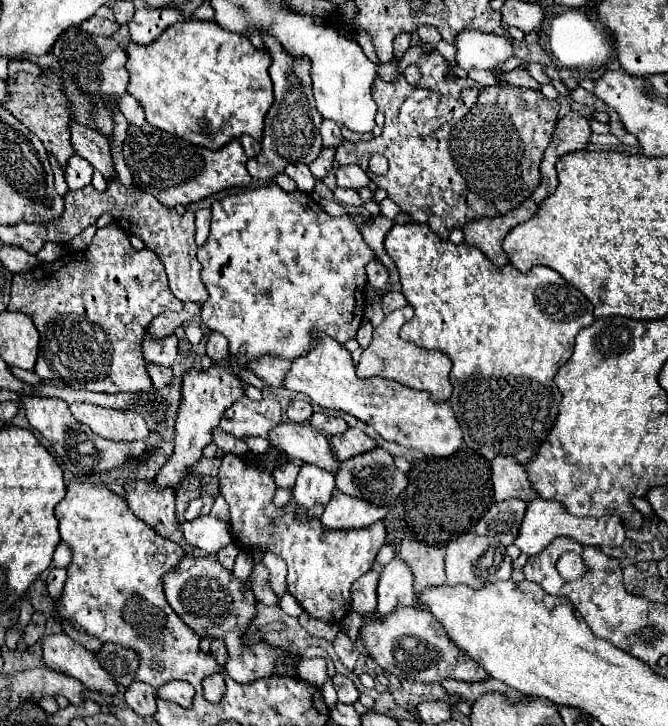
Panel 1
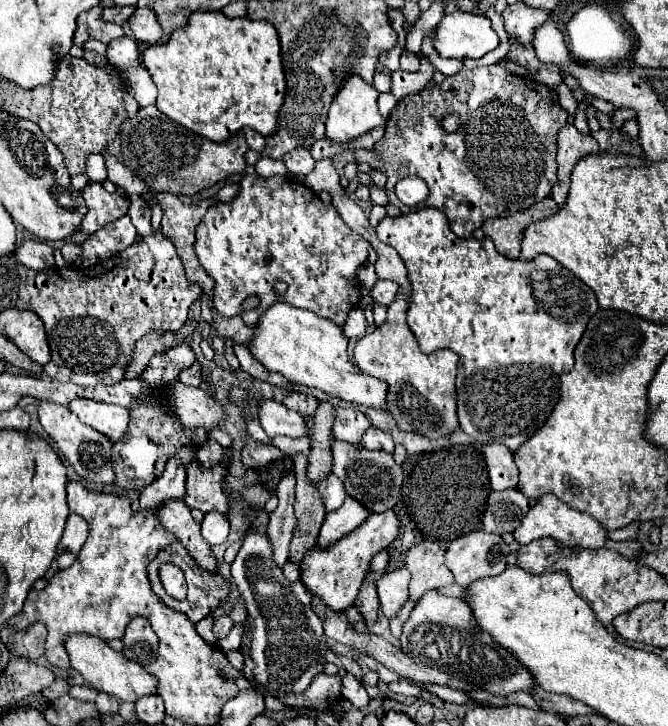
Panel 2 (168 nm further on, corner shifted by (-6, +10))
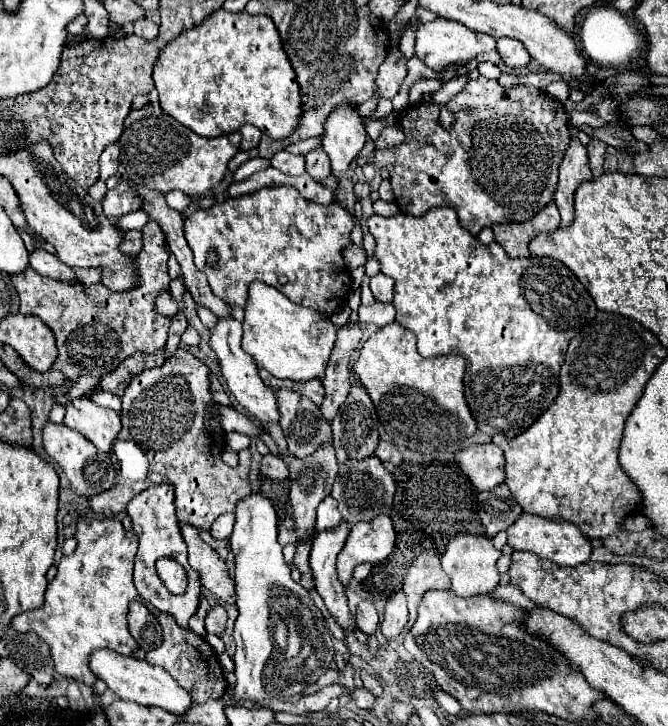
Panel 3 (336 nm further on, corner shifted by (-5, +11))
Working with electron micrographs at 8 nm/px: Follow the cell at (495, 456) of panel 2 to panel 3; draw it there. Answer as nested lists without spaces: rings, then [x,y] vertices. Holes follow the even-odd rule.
[[[470,445],[458,451],[456,465],[464,471],[476,491],[490,491],[504,481],[504,453],[498,445]]]

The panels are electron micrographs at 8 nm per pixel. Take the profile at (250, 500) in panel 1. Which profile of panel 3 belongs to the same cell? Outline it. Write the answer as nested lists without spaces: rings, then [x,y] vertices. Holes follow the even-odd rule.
[[[378,515],[374,521],[358,523],[350,527],[344,549],[338,555],[338,575],[346,585],[352,579],[352,571],[360,563],[382,563],[394,549],[396,533],[388,515]]]

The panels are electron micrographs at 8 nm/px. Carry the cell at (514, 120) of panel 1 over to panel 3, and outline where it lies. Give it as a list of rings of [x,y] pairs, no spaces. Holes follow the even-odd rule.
[[[478,77],[476,81],[470,81],[466,85],[466,89],[462,91],[462,95],[454,97],[454,125],[452,129],[442,129],[440,123],[438,123],[438,117],[440,117],[440,107],[434,105],[434,103],[424,103],[424,105],[414,105],[410,109],[406,109],[402,113],[402,121],[400,127],[406,135],[406,141],[398,147],[392,147],[392,149],[386,149],[386,151],[376,151],[374,153],[374,163],[376,167],[380,169],[388,169],[390,173],[390,183],[392,183],[392,191],[394,191],[394,197],[396,197],[396,203],[400,207],[402,213],[408,213],[408,215],[424,215],[428,209],[432,207],[452,207],[456,209],[458,213],[458,219],[460,219],[460,225],[464,225],[470,233],[480,233],[484,227],[492,227],[494,223],[522,223],[522,221],[528,221],[530,217],[534,217],[536,213],[540,213],[550,201],[552,201],[552,195],[554,195],[554,189],[556,189],[556,181],[558,181],[558,167],[564,159],[564,153],[568,149],[568,143],[570,143],[570,131],[568,131],[568,115],[564,111],[564,107],[552,99],[550,95],[546,95],[544,91],[536,89],[536,87],[526,87],[526,85],[516,85],[516,87],[502,87],[498,81],[494,79],[486,79],[486,77]],[[462,101],[470,101],[472,107],[474,107],[474,113],[472,115],[466,115],[462,113]]]

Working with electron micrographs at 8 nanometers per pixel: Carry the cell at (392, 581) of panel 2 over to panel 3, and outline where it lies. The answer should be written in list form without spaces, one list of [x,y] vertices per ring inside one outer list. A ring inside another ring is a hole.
[[[396,593],[386,601],[386,613],[384,613],[380,631],[388,641],[394,641],[404,633],[406,623],[408,623],[406,597],[404,597],[404,593]]]

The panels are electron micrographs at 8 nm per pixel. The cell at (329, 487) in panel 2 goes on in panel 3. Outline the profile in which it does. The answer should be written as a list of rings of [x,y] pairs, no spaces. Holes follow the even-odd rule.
[[[328,495],[326,501],[318,507],[318,531],[330,531],[336,529],[342,523],[342,517],[338,513],[338,503]]]

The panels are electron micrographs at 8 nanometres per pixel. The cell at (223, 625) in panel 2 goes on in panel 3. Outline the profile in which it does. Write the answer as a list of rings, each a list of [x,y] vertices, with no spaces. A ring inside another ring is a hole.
[[[214,605],[206,615],[206,631],[210,635],[222,635],[226,627],[226,609],[222,605]]]

